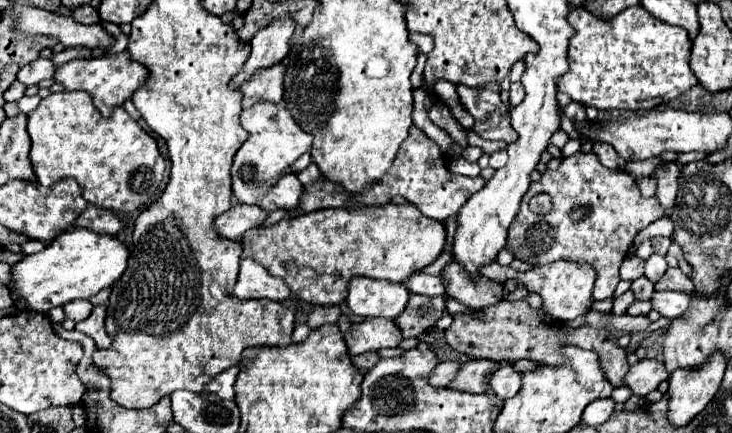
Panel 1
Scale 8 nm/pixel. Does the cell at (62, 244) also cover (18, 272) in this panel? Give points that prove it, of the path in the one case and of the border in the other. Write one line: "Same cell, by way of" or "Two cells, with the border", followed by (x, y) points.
Same cell, by way of (66, 253)

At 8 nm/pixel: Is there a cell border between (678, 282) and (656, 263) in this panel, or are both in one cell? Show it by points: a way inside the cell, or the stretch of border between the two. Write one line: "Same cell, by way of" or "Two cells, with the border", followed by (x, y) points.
Two cells, with the border (655, 284), (668, 271), (668, 268)

